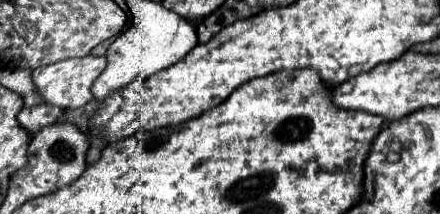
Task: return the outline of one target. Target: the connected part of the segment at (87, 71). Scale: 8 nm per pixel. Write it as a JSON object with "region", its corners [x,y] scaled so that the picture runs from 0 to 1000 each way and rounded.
{"region":[[[198,257],[184,276],[143,276],[134,294],[89,313],[75,332],[70,360],[75,360],[80,425],[89,435],[89,453],[98,463],[102,491],[125,491],[139,509],[180,509],[211,463],[207,397],[216,379],[216,360],[225,350],[225,332],[234,332],[234,313],[239,313],[239,266]]]}

